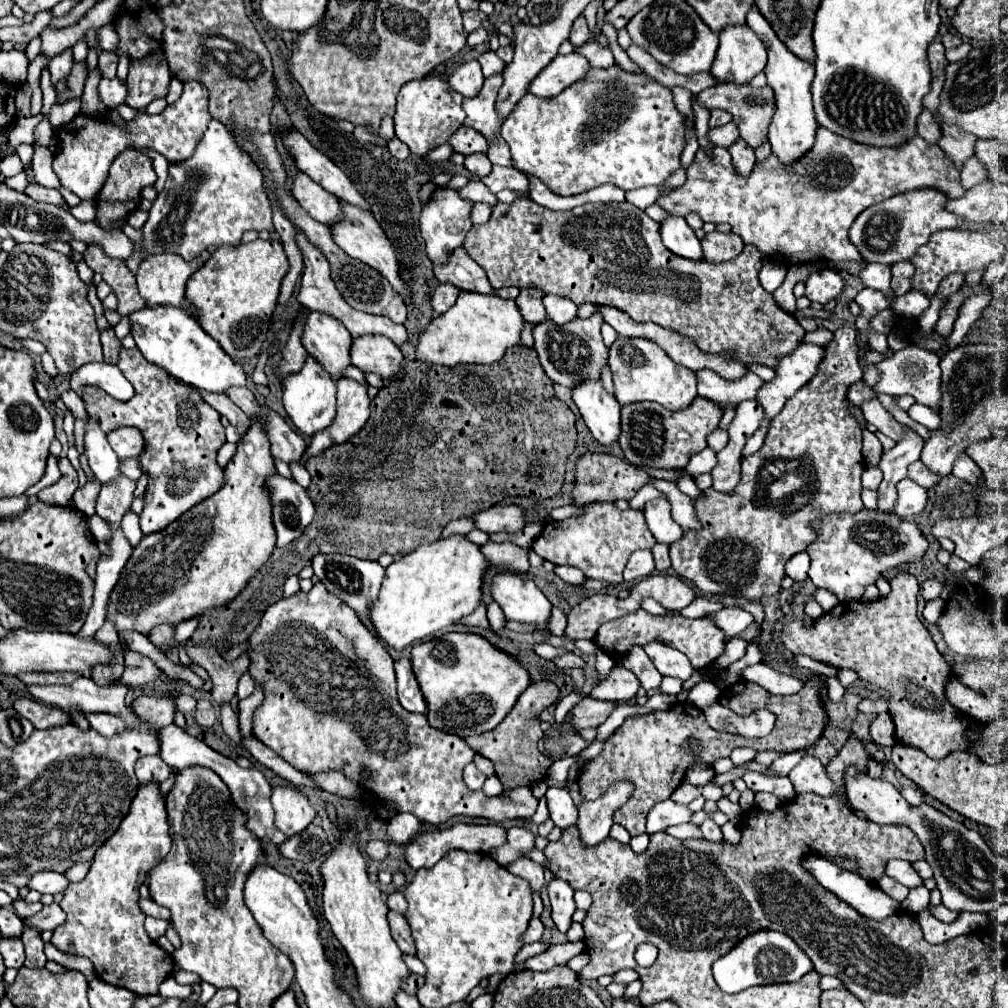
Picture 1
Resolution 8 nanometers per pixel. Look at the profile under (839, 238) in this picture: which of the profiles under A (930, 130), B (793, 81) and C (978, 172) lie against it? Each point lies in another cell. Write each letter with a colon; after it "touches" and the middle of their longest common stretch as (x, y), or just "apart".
A: touches (927, 141)
B: touches (798, 157)
C: touches (960, 180)

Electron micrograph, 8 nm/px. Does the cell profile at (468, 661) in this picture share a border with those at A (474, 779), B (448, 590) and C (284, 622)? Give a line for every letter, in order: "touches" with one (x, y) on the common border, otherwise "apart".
A: apart
B: touches (426, 639)
C: touches (443, 730)

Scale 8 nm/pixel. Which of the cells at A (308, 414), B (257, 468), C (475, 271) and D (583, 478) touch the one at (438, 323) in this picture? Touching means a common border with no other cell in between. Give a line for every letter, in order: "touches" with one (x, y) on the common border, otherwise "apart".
A: apart
B: apart
C: touches (478, 292)
D: apart

